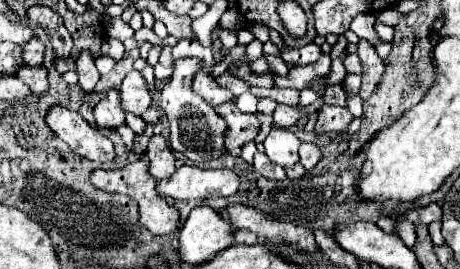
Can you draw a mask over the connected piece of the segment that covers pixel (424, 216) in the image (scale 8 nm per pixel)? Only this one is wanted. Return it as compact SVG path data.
M431 203L431 205L423 207L423 209L407 211L405 217L407 217L413 225L425 225L425 227L429 227L433 221L441 221L443 211L441 211L441 207L439 207L437 203Z

